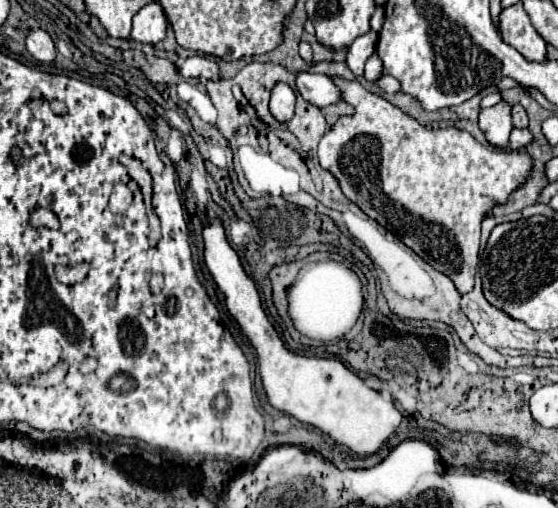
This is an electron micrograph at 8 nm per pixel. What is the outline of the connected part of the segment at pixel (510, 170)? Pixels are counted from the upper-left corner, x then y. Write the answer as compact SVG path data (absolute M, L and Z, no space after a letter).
M334 77L346 85L344 101L354 107L352 117L340 117L336 125L320 139L318 159L324 169L338 177L342 191L368 217L394 233L404 245L420 255L428 265L448 275L460 293L470 293L480 249L480 223L494 205L504 205L512 191L526 183L532 171L532 157L522 151L494 151L480 145L468 131L456 127L428 129L414 117L402 113L384 97L366 91L358 81Z

